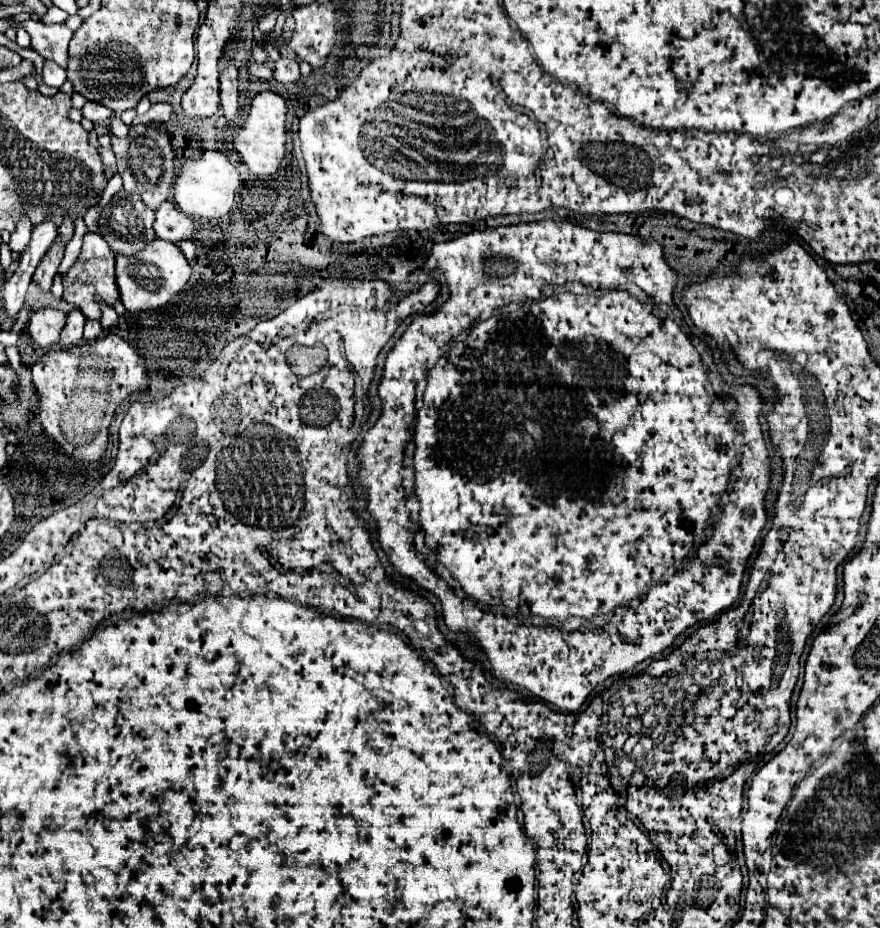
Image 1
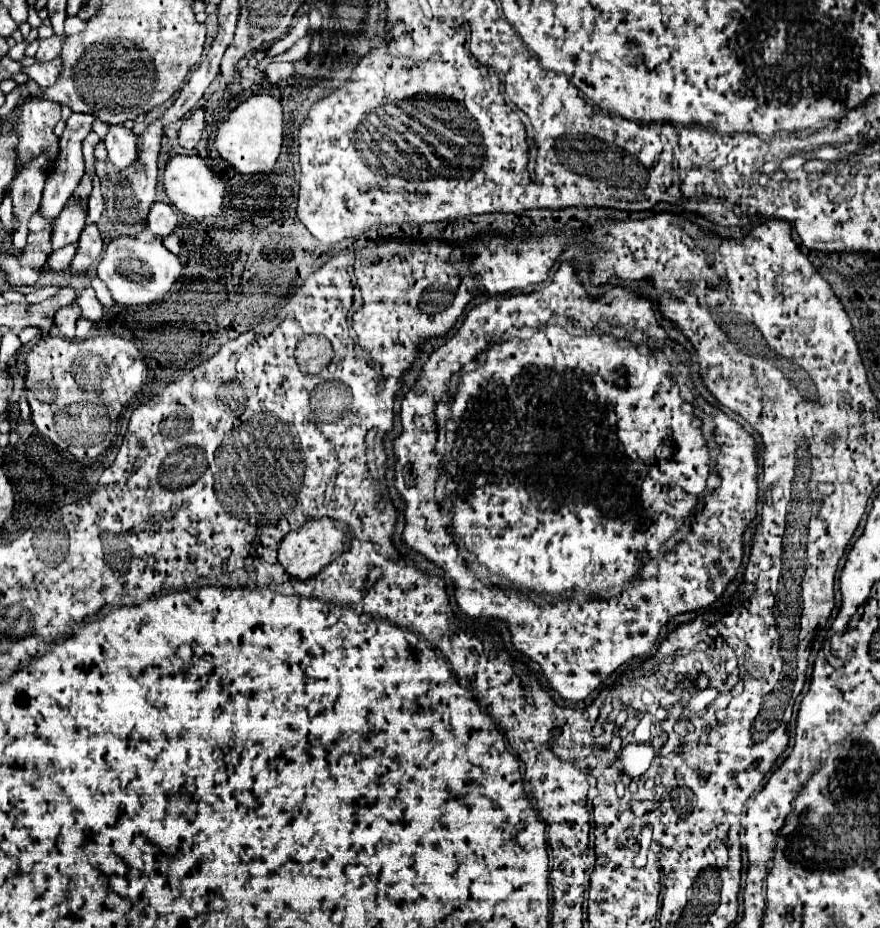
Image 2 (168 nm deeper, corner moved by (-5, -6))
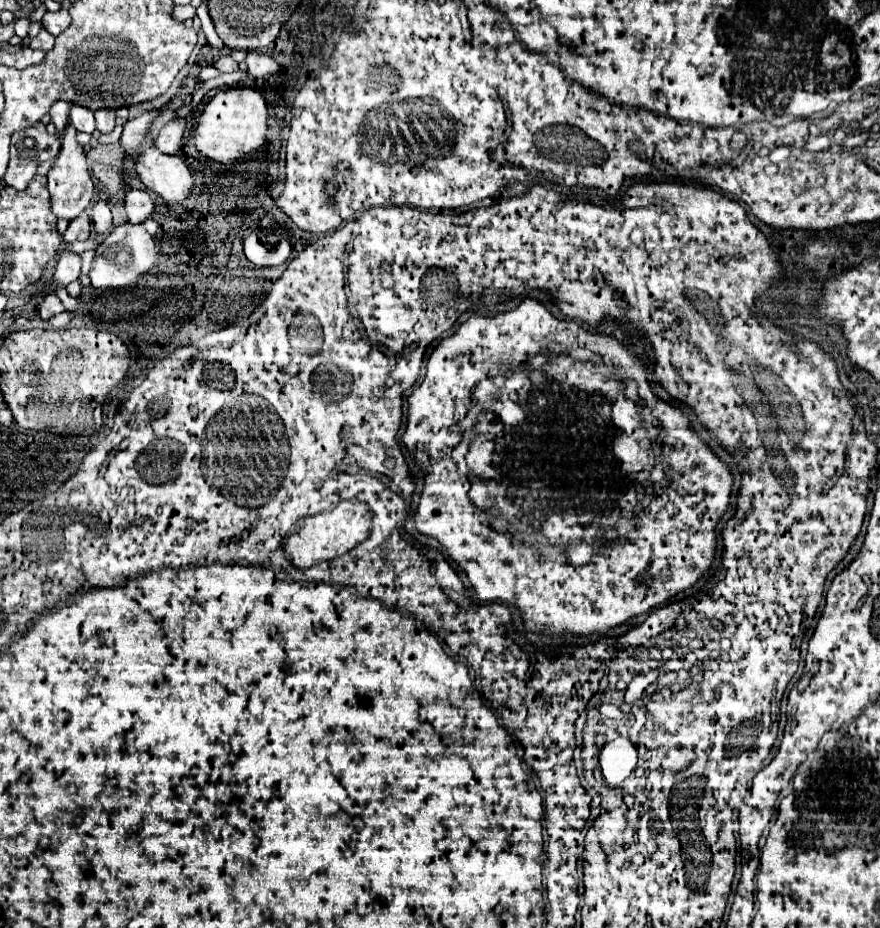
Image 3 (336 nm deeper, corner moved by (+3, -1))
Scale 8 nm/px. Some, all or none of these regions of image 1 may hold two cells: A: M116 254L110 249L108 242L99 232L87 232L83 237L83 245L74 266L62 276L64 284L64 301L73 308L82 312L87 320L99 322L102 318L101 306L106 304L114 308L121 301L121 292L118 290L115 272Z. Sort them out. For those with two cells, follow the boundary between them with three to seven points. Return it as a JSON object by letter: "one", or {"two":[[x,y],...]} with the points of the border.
{"A":"one"}

